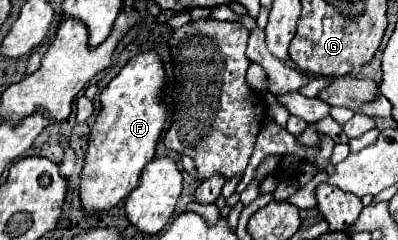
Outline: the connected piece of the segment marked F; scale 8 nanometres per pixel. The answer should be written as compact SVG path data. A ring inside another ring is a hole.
M148 50L148 52L134 56L100 94L102 110L96 116L96 122L94 122L94 128L90 134L90 146L86 152L86 164L84 164L82 176L80 176L82 178L80 200L82 200L82 206L86 208L86 212L110 210L112 206L116 206L122 198L126 198L138 186L140 172L154 158L156 144L158 144L158 140L164 132L164 126L166 126L168 110L166 110L166 104L162 100L164 82L166 82L164 62L156 50Z

